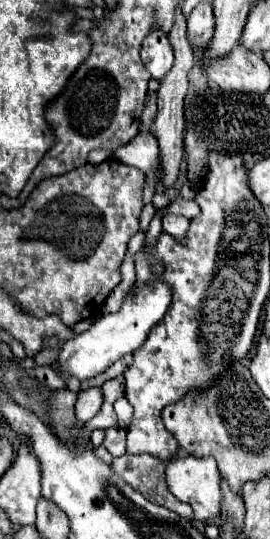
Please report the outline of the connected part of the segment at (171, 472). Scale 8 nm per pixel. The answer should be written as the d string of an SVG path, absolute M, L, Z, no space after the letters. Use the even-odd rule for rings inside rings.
M186 456L186 458L174 458L166 464L166 484L168 490L180 500L188 502L194 510L194 520L198 522L210 522L218 516L218 510L222 506L222 490L220 490L220 470L214 462L214 458L196 458L196 456Z

